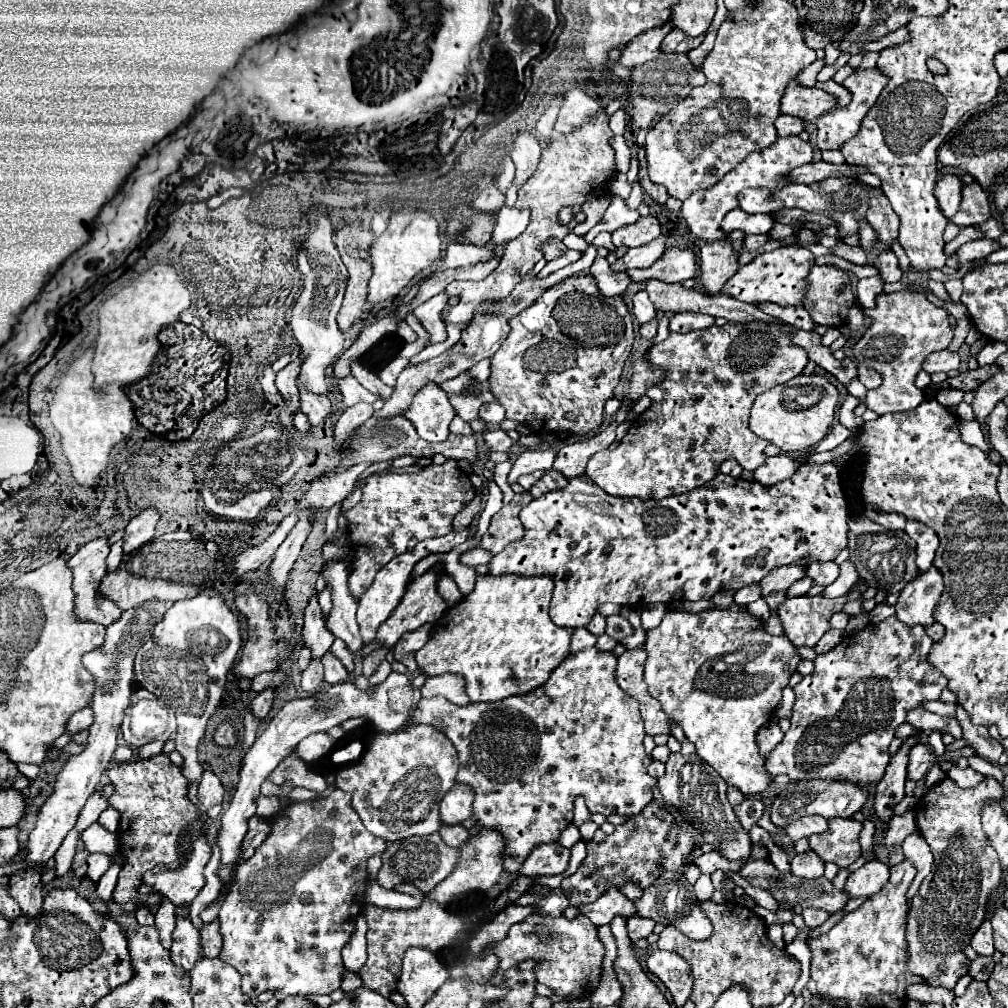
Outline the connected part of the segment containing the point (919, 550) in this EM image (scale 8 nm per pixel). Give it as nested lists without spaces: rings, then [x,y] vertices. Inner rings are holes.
[[[908,521],[906,523],[906,533],[916,541],[916,565],[920,571],[926,571],[932,567],[932,561],[934,561],[934,553],[938,549],[938,535],[918,523],[918,521]]]

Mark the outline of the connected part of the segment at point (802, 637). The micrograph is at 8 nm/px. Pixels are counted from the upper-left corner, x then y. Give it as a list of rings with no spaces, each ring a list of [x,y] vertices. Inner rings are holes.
[[[822,595],[810,597],[788,597],[782,607],[778,607],[778,617],[784,625],[784,635],[792,645],[810,645],[814,647],[820,637],[830,629],[828,619],[842,611],[842,605],[848,601],[848,595],[826,599]]]

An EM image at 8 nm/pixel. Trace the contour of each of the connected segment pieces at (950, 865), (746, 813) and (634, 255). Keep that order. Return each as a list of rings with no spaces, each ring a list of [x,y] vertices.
[[[986,777],[972,789],[962,789],[952,779],[944,779],[930,787],[914,807],[918,831],[934,853],[934,865],[912,899],[906,941],[912,959],[910,971],[922,975],[930,985],[952,989],[956,981],[966,975],[970,959],[964,949],[996,901],[996,893],[1002,885],[1002,869],[996,851],[986,843],[980,815],[986,803],[998,803],[1002,795],[1004,789],[994,777]]]
[[[746,797],[738,807],[734,807],[734,813],[736,813],[736,817],[740,819],[742,827],[748,831],[754,823],[758,823],[758,819],[760,819],[760,815],[762,815],[762,809],[764,809],[762,799]]]
[[[662,235],[654,243],[642,245],[638,249],[628,249],[624,257],[616,259],[610,265],[610,269],[612,271],[628,271],[634,267],[650,267],[656,259],[660,259],[664,255],[664,241],[666,241],[666,235]]]

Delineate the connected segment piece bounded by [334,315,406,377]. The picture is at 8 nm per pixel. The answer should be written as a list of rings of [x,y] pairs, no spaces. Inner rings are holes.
[[[396,315],[396,317],[384,317],[372,325],[368,325],[356,339],[356,343],[344,351],[338,359],[338,363],[334,363],[334,375],[336,377],[348,377],[352,371],[350,371],[350,365],[354,361],[358,361],[364,353],[368,353],[372,349],[372,345],[376,345],[382,337],[386,337],[388,333],[394,333],[396,331],[396,323],[398,319],[402,319],[406,315]]]

